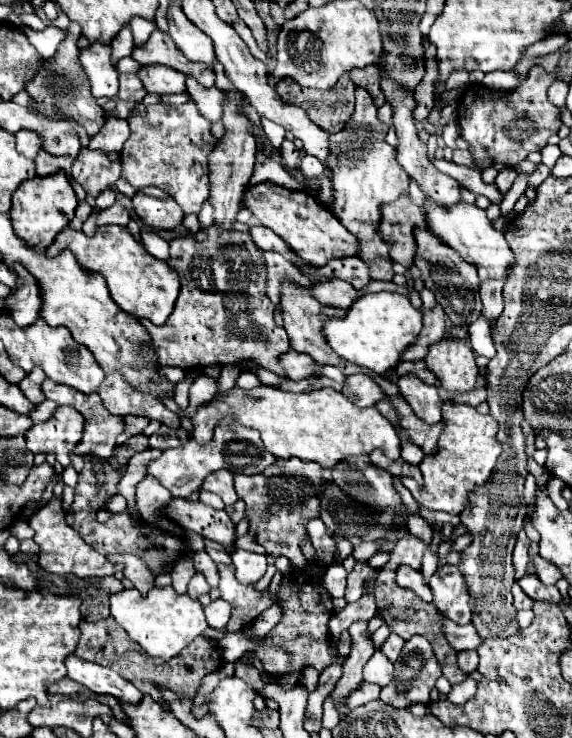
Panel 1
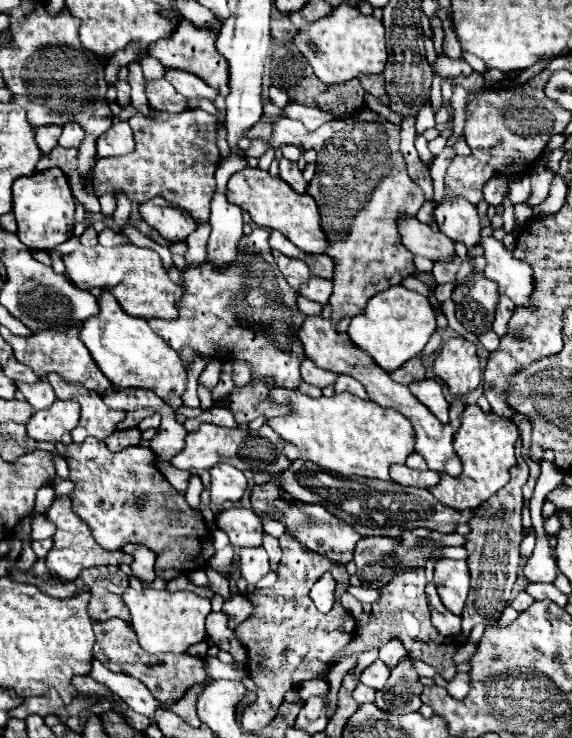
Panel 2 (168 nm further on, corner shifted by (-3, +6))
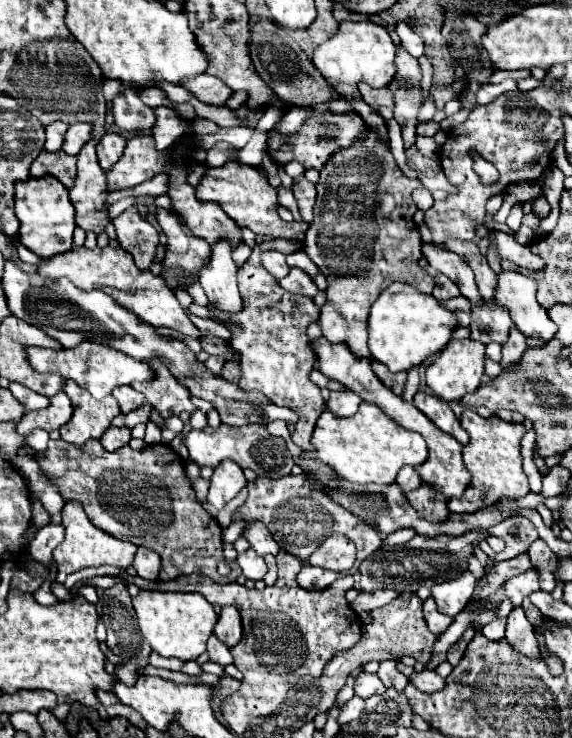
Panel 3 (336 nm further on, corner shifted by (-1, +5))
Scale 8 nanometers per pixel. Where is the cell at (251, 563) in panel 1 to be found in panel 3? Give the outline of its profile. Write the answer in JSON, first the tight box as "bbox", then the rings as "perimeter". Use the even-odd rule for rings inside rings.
{"bbox":[236,549,266,581],"perimeter":[[[248,549],[246,553],[238,555],[236,561],[242,567],[246,579],[252,579],[252,581],[264,579],[264,575],[266,575],[266,563],[264,563],[264,559],[254,549]]]}

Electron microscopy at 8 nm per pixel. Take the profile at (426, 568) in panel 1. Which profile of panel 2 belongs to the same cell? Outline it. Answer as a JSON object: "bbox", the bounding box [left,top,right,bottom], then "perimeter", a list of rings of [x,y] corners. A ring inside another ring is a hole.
{"bbox":[268,390,414,480],"perimeter":[[[272,390],[276,402],[292,404],[288,416],[270,418],[268,424],[284,438],[284,454],[290,460],[308,460],[316,466],[344,476],[364,476],[390,480],[390,466],[404,464],[414,452],[414,428],[408,418],[392,408],[382,408],[372,400],[360,400],[348,392],[332,398],[310,398],[300,392]]]}

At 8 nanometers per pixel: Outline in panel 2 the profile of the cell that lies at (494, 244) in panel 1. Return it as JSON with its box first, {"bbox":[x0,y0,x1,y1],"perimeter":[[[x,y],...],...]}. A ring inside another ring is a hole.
{"bbox":[480,236,534,308],"perimeter":[[[492,236],[482,238],[480,246],[488,260],[484,276],[498,284],[498,292],[508,296],[516,306],[530,308],[530,294],[534,292],[534,276],[528,264],[522,264]]]}

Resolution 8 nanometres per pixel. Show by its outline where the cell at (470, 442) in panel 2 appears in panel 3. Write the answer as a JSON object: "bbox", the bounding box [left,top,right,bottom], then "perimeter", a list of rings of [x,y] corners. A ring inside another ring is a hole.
{"bbox":[448,409,530,513],"perimeter":[[[464,409],[460,425],[470,435],[470,443],[464,445],[462,457],[466,461],[466,469],[472,475],[472,483],[466,487],[460,499],[452,497],[448,501],[448,509],[452,513],[474,513],[482,507],[500,501],[502,497],[520,499],[526,493],[530,493],[528,477],[522,469],[522,457],[520,457],[520,439],[526,433],[522,423],[506,423],[496,415],[484,419],[474,409]]]}

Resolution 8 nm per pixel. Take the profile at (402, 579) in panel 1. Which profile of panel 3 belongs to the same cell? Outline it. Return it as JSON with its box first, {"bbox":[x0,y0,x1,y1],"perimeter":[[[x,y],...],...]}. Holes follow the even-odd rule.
{"bbox":[424,597,454,635],"perimeter":[[[432,597],[424,599],[424,619],[426,619],[426,623],[428,623],[428,629],[430,629],[434,635],[444,633],[444,631],[450,627],[450,623],[454,621],[452,617],[438,613],[436,601],[434,601]]]}

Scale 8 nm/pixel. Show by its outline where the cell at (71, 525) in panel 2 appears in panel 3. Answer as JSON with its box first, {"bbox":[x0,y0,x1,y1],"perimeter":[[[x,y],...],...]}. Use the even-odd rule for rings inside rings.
{"bbox":[54,501,136,583],"perimeter":[[[66,501],[64,509],[62,509],[62,525],[66,529],[66,537],[64,541],[54,549],[54,561],[58,565],[58,575],[56,581],[64,583],[64,579],[74,573],[80,571],[84,567],[94,567],[94,565],[114,565],[114,567],[130,567],[134,561],[134,553],[136,553],[136,545],[130,541],[120,541],[116,537],[110,537],[108,533],[104,533],[102,529],[94,527],[82,505],[78,505],[78,501]]]}

